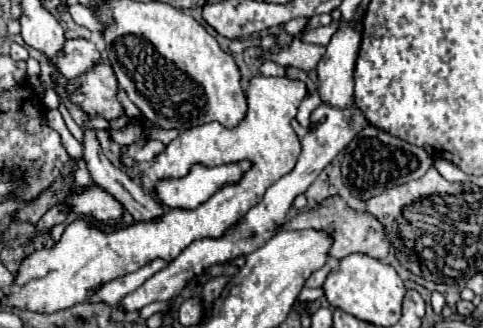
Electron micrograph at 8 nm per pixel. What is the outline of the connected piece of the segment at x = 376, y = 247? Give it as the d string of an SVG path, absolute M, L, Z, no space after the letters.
M329 196L325 198L315 210L303 210L297 218L291 218L283 230L305 230L305 228L317 228L317 230L329 230L333 232L333 246L329 256L341 260L343 256L349 256L353 252L365 252L377 260L385 258L393 244L387 240L387 234L383 230L383 224L365 210L355 210L347 206L347 202L341 196Z

